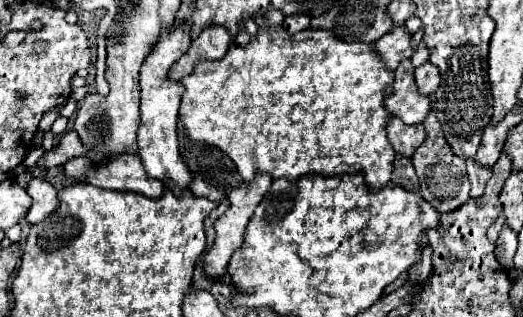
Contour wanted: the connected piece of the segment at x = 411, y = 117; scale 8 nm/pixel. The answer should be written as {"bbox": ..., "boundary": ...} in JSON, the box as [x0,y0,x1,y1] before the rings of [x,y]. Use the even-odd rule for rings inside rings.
{"bbox":[384,59,432,125],"boundary":[[[404,59],[396,69],[394,79],[394,93],[384,101],[386,109],[400,117],[406,125],[418,125],[422,123],[432,105],[430,95],[420,95],[416,81],[414,81],[414,65],[410,59]]]}

